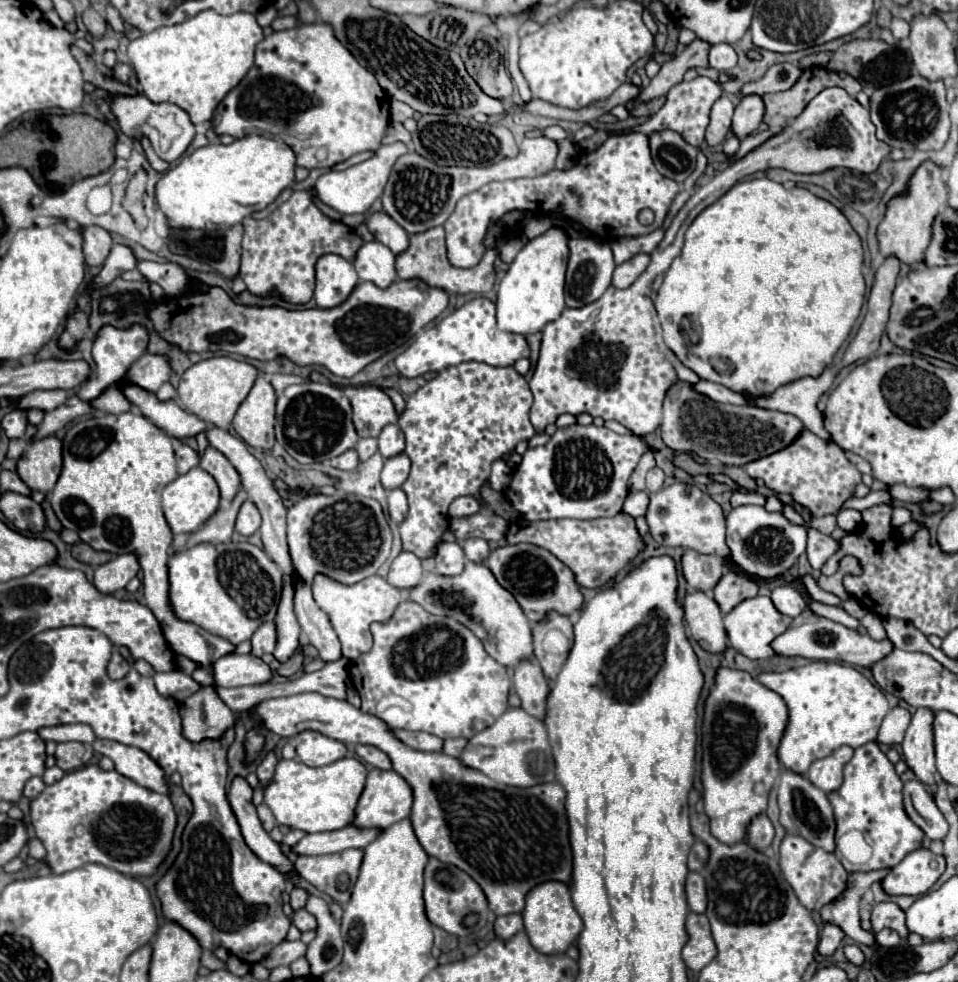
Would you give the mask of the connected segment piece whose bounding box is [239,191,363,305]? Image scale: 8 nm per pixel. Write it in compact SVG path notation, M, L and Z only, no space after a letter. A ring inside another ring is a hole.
M293 191L291 199L285 201L281 207L277 207L267 219L253 219L245 217L243 219L243 257L241 257L241 279L245 281L249 293L267 297L269 293L277 293L281 299L293 303L293 305L305 305L313 299L313 289L315 289L315 263L321 255L335 253L341 255L347 261L353 261L353 253L363 245L363 239L345 223L331 221L325 217L313 203L313 193L311 191Z

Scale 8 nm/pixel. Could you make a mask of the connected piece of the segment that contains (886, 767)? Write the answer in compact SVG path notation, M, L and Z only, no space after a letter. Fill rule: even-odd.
M875 741L855 749L853 759L845 765L845 781L837 791L829 793L829 801L837 817L837 837L849 831L861 831L873 853L869 861L859 865L841 859L847 871L873 871L895 867L905 855L921 849L925 835L921 833L921 829L917 829L917 825L913 825L913 821L909 821L903 809L901 789L903 783L895 773L893 763L885 757Z

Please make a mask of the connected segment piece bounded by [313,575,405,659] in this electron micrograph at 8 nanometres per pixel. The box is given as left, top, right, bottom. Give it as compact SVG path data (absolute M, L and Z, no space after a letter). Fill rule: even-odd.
M317 575L313 581L313 597L317 605L329 615L331 625L343 645L343 655L347 659L357 659L359 655L367 653L373 647L373 635L369 631L369 625L389 621L393 609L397 609L397 605L405 599L401 589L389 585L379 575L367 577L365 581L359 581L355 585L343 585L325 575Z

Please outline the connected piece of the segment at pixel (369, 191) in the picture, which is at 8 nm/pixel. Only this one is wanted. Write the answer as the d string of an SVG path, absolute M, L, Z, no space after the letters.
M391 143L391 145L381 145L377 149L377 155L373 159L367 159L359 165L353 165L345 171L329 171L329 173L323 173L317 183L315 183L315 191L317 191L317 197L337 209L339 213L343 215L355 215L355 213L367 213L369 207L373 205L375 199L381 197L383 189L385 189L385 183L389 179L389 173L391 173L391 167L393 163L397 161L399 155L407 153L407 147L403 143Z

